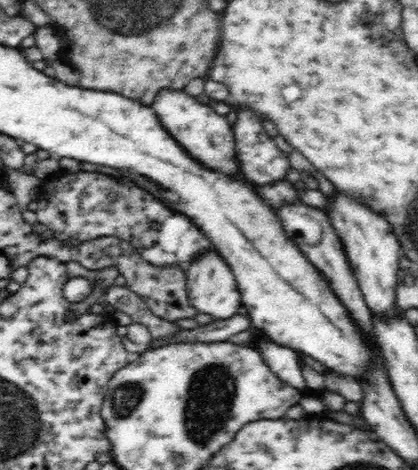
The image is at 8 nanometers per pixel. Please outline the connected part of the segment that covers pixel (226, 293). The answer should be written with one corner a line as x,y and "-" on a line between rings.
214,249
202,250
194,255
194,260
185,270
187,276
187,293
198,313
211,314
213,320
227,319
237,313
241,306
241,294
231,268

